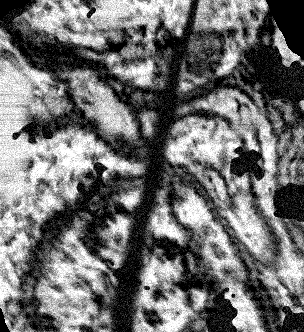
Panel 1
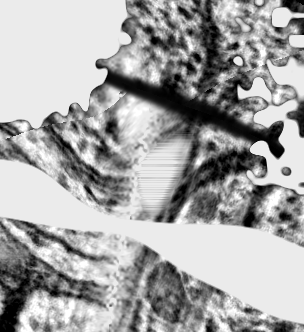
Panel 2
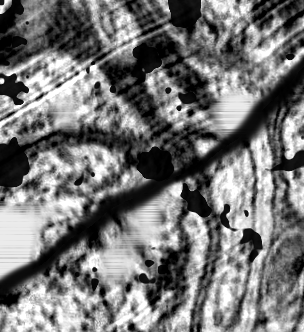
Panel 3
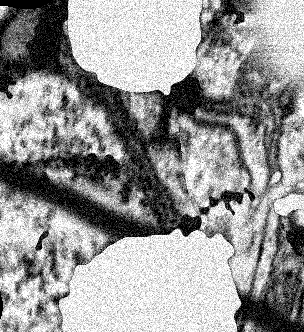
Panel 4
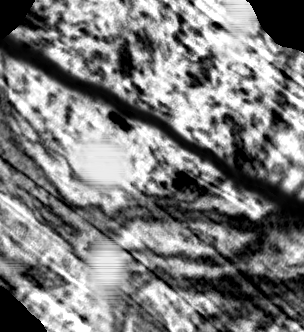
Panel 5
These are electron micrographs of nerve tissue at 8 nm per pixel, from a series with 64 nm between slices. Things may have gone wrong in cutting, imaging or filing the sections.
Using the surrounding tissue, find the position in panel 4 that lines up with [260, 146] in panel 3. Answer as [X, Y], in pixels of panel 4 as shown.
[257, 167]

